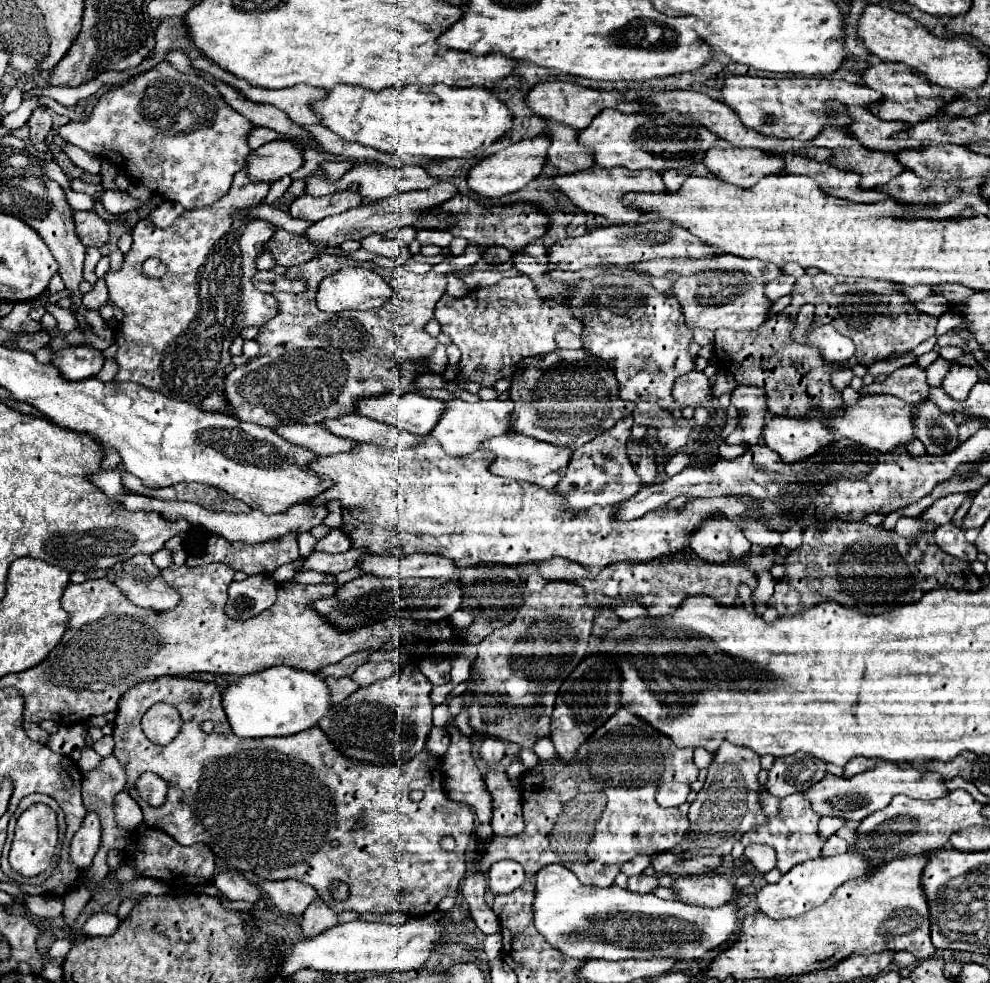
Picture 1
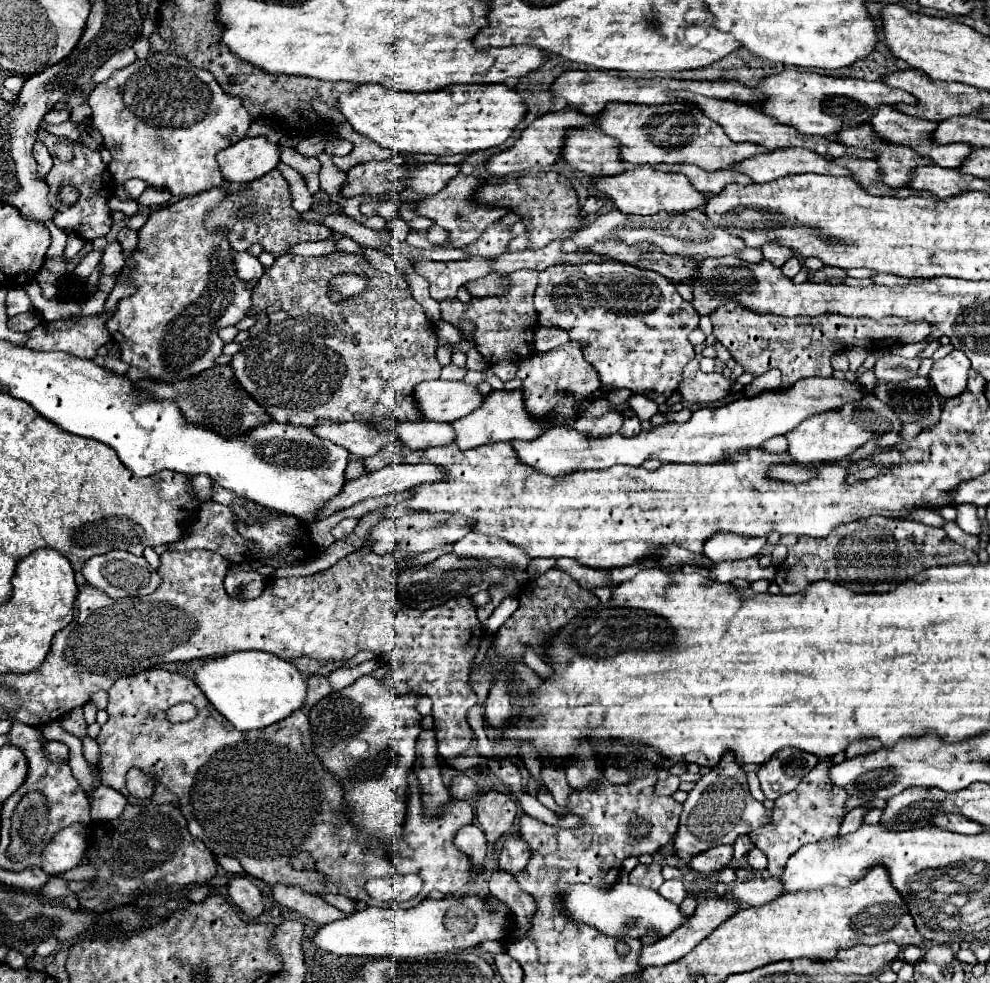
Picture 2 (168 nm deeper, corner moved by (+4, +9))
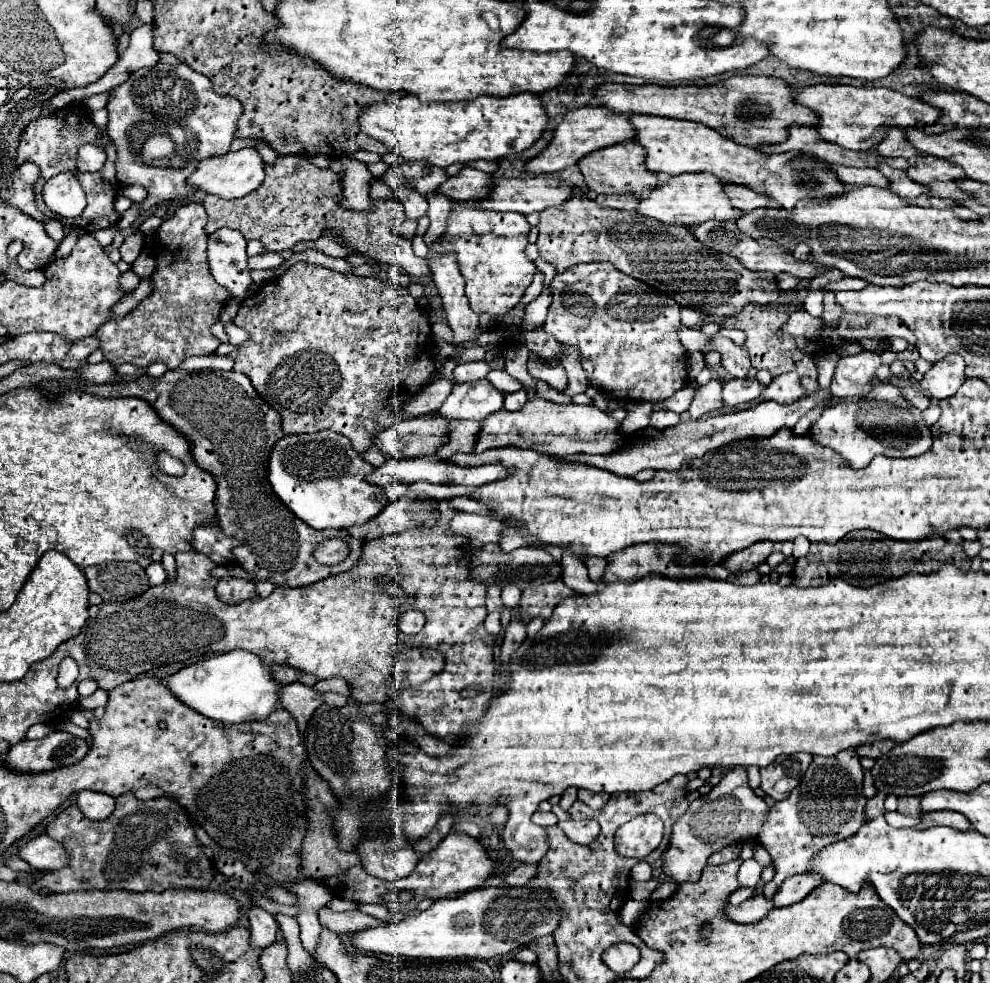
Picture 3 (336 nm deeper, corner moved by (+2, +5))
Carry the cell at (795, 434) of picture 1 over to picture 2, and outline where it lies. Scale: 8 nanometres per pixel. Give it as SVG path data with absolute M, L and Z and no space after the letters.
M865 394L863 400L847 404L839 412L831 414L819 414L813 418L807 418L797 426L795 430L787 432L785 438L789 442L787 452L793 456L795 462L799 464L811 464L811 462L821 462L821 460L839 460L849 456L855 448L863 446L867 440L877 440L881 450L889 450L901 442L899 438L901 430L901 420L893 414L889 406L885 406L875 394Z

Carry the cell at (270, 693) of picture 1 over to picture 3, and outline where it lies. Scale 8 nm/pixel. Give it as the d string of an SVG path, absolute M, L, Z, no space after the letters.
M245 650L215 654L207 660L189 664L165 678L165 686L179 702L191 710L197 710L205 718L223 724L265 720L273 710L279 708L281 684L273 680L269 668L255 654Z

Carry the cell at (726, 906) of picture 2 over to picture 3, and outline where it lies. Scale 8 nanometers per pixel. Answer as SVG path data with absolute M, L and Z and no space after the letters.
M757 894L749 900L745 900L743 904L739 906L727 906L725 908L725 914L735 920L735 922L743 922L743 924L749 924L749 922L759 922L761 918L765 918L769 914L769 910L773 910L773 900L765 898L763 894Z

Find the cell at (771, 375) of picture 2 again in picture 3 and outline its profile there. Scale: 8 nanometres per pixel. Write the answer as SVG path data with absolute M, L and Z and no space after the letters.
M787 372L777 376L763 392L763 400L775 400L775 402L795 402L797 398L807 396L803 386L799 384L799 374L797 372Z

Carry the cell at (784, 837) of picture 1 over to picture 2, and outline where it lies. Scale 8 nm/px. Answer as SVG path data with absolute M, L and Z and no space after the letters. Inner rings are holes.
M819 762L801 782L795 790L781 794L775 800L775 808L773 808L773 818L769 824L753 830L749 834L749 838L753 840L753 844L757 848L761 848L769 860L769 874L779 878L785 862L791 854L795 854L803 844L809 842L819 842L825 838L833 838L839 832L839 824L845 816L845 800L847 796L837 796L839 790L835 790L835 786L831 786L827 774L823 772L823 762ZM825 790L825 794L823 794ZM831 792L831 794L827 794Z

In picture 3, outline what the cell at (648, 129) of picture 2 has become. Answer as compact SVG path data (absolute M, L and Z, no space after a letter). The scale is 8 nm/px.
M631 116L633 126L639 136L637 142L647 150L647 170L669 176L679 176L685 172L711 172L721 178L725 184L743 184L759 194L767 194L777 200L783 208L795 206L803 198L833 198L839 192L847 192L845 184L831 174L829 164L819 162L801 162L801 166L789 166L793 154L765 154L761 150L741 146L729 138L723 138L717 130L691 122L691 120L673 120L661 116Z

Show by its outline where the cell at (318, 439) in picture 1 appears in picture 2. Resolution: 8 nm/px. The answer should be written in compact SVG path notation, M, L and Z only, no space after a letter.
M319 422L319 426L311 428L313 434L319 438L331 440L345 450L349 450L355 458L373 456L379 452L379 448L387 444L399 444L395 440L393 432L379 432L371 430L371 426L365 426L363 422Z

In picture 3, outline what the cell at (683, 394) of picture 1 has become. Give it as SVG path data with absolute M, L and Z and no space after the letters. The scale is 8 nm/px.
M741 378L741 380L729 380L723 386L723 402L729 408L735 408L739 404L757 400L761 392L765 390L763 384L759 384L757 378Z

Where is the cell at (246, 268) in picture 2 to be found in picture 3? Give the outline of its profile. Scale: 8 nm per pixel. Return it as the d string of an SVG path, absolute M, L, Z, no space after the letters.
M221 228L209 234L207 260L213 278L225 286L231 296L243 300L251 286L251 276L247 268L247 240L241 232Z

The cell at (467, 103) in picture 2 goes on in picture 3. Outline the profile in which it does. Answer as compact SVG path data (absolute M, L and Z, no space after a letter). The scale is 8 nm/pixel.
M405 94L397 102L381 102L367 106L361 116L361 130L371 138L385 142L391 150L397 150L405 160L427 160L439 168L447 168L449 164L465 164L471 160L501 160L511 154L519 154L531 148L541 134L547 130L549 116L535 94L515 94L509 98L497 96L479 96L467 102L431 102L423 104L419 98Z

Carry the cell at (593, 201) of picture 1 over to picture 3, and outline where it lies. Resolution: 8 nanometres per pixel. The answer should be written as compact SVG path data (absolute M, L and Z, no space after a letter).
M681 174L673 176L667 184L657 186L651 190L651 196L643 198L637 208L639 214L645 214L649 218L655 218L665 224L687 224L687 226L699 226L707 220L727 222L741 218L741 210L733 208L729 198L723 192L723 184L713 174Z

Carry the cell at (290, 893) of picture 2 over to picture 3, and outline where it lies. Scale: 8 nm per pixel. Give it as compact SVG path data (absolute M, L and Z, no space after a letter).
M327 906L319 910L319 920L325 928L337 932L337 934L355 934L373 926L381 926L381 924L389 924L383 920L377 920L369 914L363 914L359 910L353 912L331 912Z

